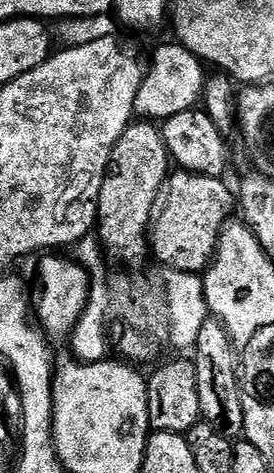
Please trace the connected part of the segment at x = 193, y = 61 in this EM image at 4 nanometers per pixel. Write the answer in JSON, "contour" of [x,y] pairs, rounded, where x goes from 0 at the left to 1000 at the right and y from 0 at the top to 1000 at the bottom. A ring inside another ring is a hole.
{"contour":[[[624,91],[584,95],[536,140],[526,173],[504,192],[504,209],[489,209],[489,241],[511,252],[551,252],[595,260],[620,243],[650,243],[682,230],[719,228],[745,201],[752,169],[748,131],[690,108],[675,95]]]}

